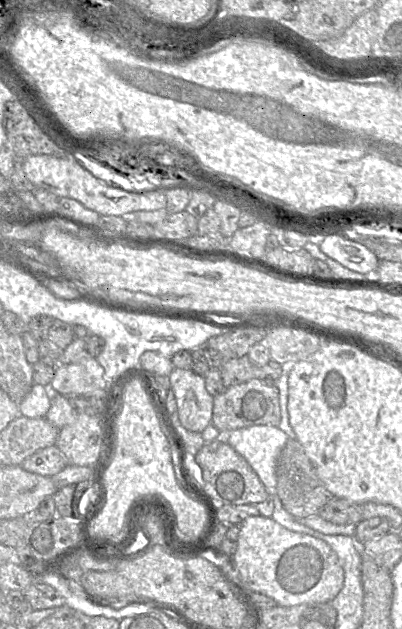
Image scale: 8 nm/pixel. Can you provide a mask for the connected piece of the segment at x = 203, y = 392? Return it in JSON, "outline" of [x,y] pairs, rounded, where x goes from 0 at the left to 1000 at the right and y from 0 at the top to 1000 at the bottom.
{"outline":[[[433,585],[420,596],[445,669],[480,687],[502,685],[527,672],[532,631],[510,615],[510,601],[478,587]]]}

